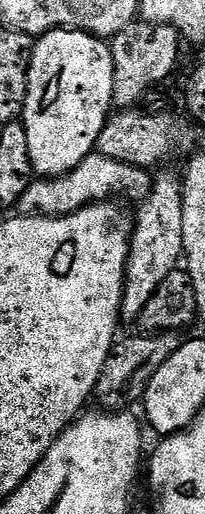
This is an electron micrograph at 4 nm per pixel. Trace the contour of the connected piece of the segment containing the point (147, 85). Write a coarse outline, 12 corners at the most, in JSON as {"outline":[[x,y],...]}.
{"outline":[[170,24],[113,37],[114,104],[130,110],[174,72]]}

